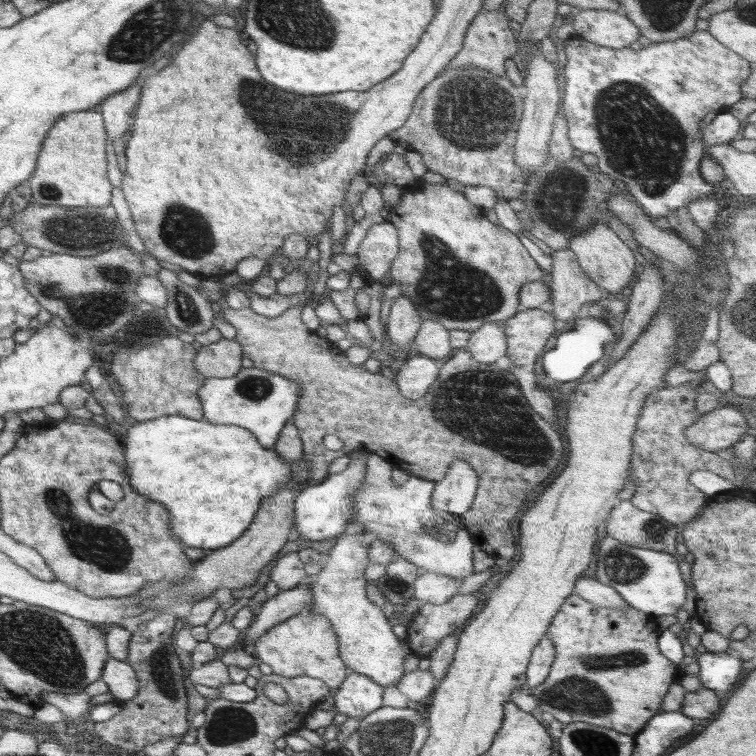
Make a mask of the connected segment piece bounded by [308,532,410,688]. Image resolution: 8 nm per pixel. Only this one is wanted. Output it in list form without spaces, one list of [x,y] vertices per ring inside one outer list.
[[[362,532],[356,534],[345,534],[337,538],[336,545],[330,549],[328,562],[322,567],[320,573],[314,578],[314,582],[308,584],[313,594],[313,604],[310,611],[316,614],[323,614],[332,623],[332,628],[338,638],[338,654],[349,672],[358,672],[371,678],[374,683],[384,687],[398,685],[405,675],[404,659],[410,655],[408,645],[402,646],[398,637],[394,635],[392,626],[381,606],[370,602],[367,597],[366,585],[368,580],[364,577],[364,569],[371,560],[368,556],[369,545],[372,543],[372,536]]]

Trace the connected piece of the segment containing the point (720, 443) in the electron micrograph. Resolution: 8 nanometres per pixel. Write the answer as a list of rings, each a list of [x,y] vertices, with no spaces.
[[[732,404],[716,408],[697,417],[697,420],[684,431],[684,436],[696,446],[707,451],[717,452],[730,448],[747,435],[748,423],[745,412]]]

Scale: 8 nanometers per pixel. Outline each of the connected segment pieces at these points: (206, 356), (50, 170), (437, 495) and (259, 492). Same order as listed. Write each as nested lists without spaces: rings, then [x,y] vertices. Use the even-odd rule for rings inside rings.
[[[220,339],[218,342],[202,345],[193,360],[194,368],[206,378],[233,377],[242,369],[243,351],[235,339]]]
[[[95,108],[66,113],[60,121],[56,122],[54,130],[49,131],[50,138],[46,138],[46,150],[42,150],[42,158],[38,158],[38,170],[34,172],[34,178],[31,177],[28,183],[32,189],[31,201],[36,205],[74,208],[109,206],[114,187],[107,176],[107,132],[102,113],[96,111]]]
[[[456,459],[446,474],[435,481],[431,506],[455,516],[464,514],[473,505],[478,485],[477,472],[468,462]]]
[[[170,415],[134,424],[124,434],[122,443],[130,486],[138,494],[166,506],[172,534],[188,547],[214,550],[228,546],[246,532],[261,500],[291,479],[290,464],[275,450],[264,448],[246,428]]]

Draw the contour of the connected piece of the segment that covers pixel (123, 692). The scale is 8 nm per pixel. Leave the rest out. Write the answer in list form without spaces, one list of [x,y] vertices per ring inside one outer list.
[[[110,658],[104,665],[100,679],[108,685],[108,691],[115,696],[116,700],[133,699],[139,692],[139,681],[127,661]]]

